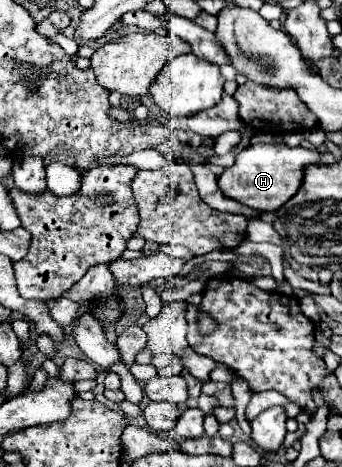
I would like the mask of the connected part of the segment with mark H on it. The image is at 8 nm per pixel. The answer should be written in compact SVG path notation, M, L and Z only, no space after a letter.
M255 143L237 153L235 163L225 167L217 183L221 191L257 211L277 211L285 201L289 201L303 181L303 167L309 163L319 163L319 153L305 147L289 147L285 143Z

